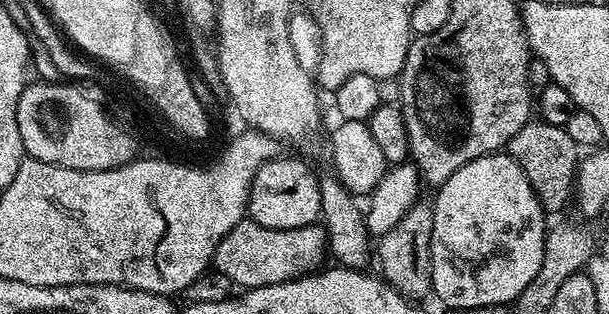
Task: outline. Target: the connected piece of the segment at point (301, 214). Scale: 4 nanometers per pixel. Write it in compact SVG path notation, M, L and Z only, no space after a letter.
M278 157L267 161L255 173L249 190L248 218L269 229L299 229L322 218L321 184L316 175L301 159Z

